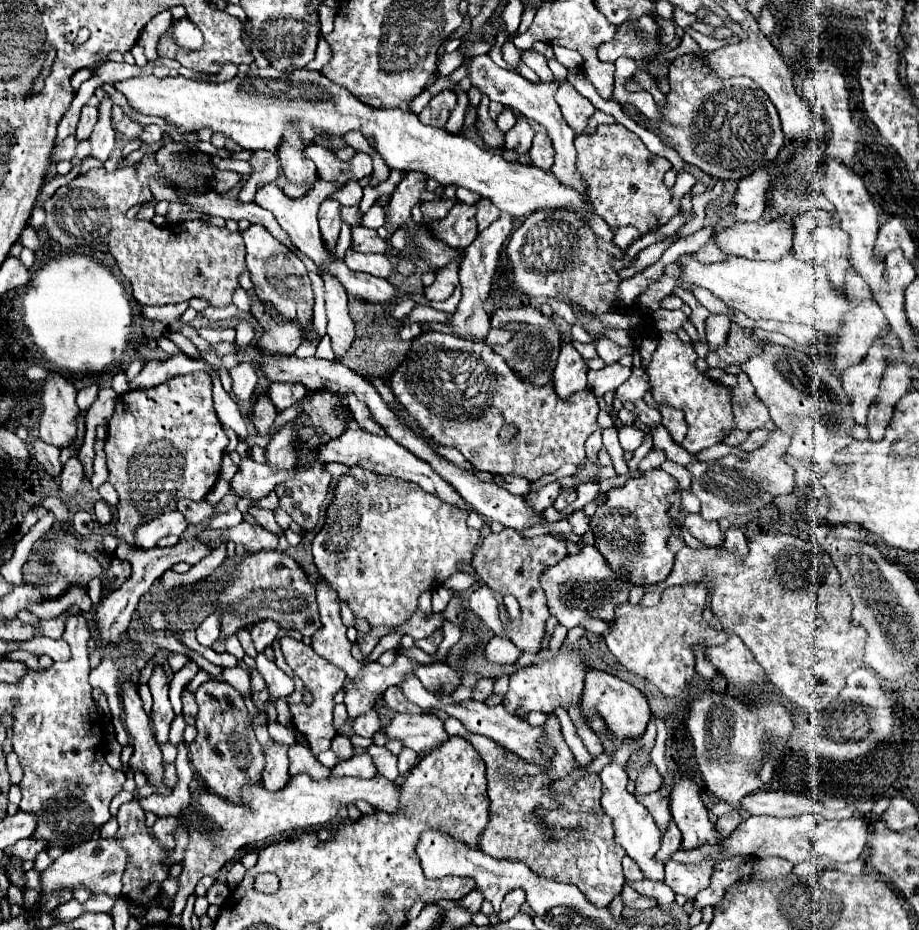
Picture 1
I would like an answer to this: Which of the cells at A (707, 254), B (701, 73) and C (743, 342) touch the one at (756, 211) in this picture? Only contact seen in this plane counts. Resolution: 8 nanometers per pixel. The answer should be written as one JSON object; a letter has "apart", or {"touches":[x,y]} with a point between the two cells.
{"A":"apart","B":{"touches":[754,172]},"C":"apart"}

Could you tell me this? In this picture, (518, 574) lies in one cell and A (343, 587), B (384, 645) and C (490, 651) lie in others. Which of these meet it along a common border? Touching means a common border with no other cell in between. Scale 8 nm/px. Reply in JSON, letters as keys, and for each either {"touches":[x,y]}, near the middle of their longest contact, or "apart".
{"A":{"touches":[472,551]},"B":"apart","C":{"touches":[514,644]}}

